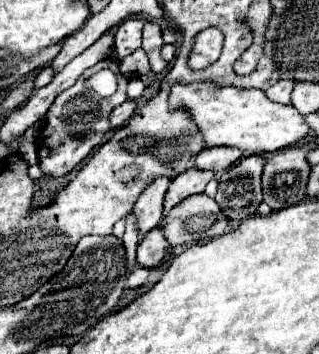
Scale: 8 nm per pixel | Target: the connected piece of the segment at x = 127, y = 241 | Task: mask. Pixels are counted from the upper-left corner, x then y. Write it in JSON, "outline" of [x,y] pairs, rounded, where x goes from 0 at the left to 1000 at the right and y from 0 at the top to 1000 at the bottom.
{"outline":[[[414,605],[389,616],[395,621],[395,661],[382,672],[382,689],[395,701],[395,729],[401,729],[401,763],[426,751],[426,695],[433,695],[433,667],[426,667],[426,633],[414,627]]]}

